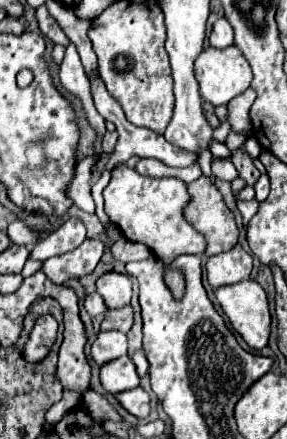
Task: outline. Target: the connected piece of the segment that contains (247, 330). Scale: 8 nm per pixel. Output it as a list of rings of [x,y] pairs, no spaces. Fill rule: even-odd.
[[[254,280],[222,286],[214,290],[214,296],[228,316],[232,328],[244,338],[244,342],[260,350],[268,344],[270,336],[270,312],[262,286]]]

